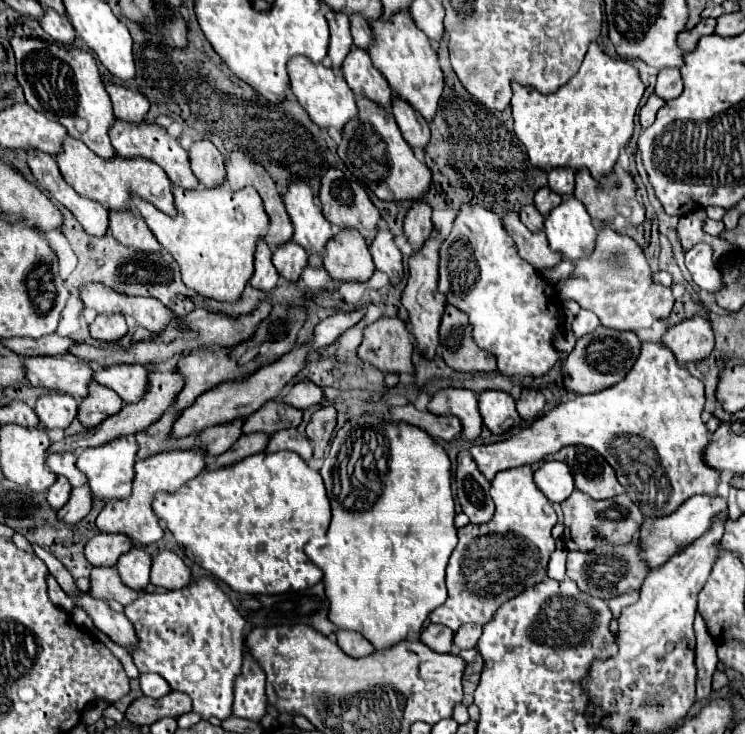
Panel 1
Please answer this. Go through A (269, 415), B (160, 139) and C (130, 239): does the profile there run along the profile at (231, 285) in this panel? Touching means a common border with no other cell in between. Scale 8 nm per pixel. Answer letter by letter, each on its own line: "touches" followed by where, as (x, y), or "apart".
A: apart
B: touches (187, 189)
C: touches (149, 227)

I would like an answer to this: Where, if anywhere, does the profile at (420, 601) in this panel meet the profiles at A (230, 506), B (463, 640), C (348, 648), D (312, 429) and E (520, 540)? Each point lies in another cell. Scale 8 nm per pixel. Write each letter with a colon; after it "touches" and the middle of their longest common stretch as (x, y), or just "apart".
A: touches (327, 528)
B: apart
C: touches (360, 634)
D: touches (328, 444)
E: touches (444, 575)

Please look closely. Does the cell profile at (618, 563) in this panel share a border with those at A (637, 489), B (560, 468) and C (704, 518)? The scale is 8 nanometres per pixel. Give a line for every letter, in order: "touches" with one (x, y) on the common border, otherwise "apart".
A: apart
B: apart
C: touches (643, 552)

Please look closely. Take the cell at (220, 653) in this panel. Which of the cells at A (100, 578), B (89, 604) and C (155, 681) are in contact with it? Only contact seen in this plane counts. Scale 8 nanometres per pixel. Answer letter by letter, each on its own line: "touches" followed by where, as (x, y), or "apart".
A: touches (133, 600)
B: touches (134, 628)
C: touches (161, 677)

